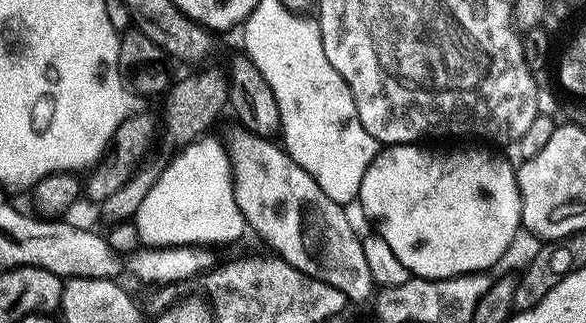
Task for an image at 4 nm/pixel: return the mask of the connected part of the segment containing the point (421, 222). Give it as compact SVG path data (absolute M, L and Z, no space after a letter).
M420 143L416 144L391 144L382 147L377 157L367 166L367 174L363 174L361 189L357 200L361 208L373 219L376 235L391 246L391 251L399 257L399 262L407 266L407 270L414 277L423 280L446 280L452 276L466 276L468 272L484 272L492 269L492 264L497 264L505 256L505 251L513 244L517 232L522 231L521 227L521 195L517 185L517 174L514 165L508 164L501 156L492 156L489 152L480 152L477 148L465 148L462 152L432 152L429 148L421 148Z

